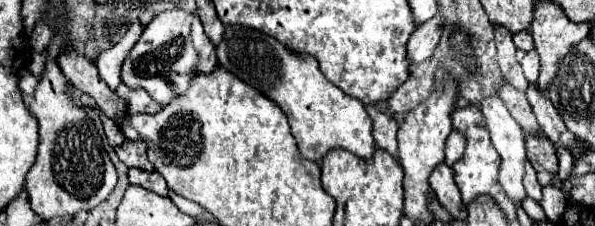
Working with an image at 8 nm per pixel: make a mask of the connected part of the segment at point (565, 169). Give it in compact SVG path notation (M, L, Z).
M559 147L557 157L559 157L559 179L567 181L571 175L571 169L573 169L573 155L567 147Z

